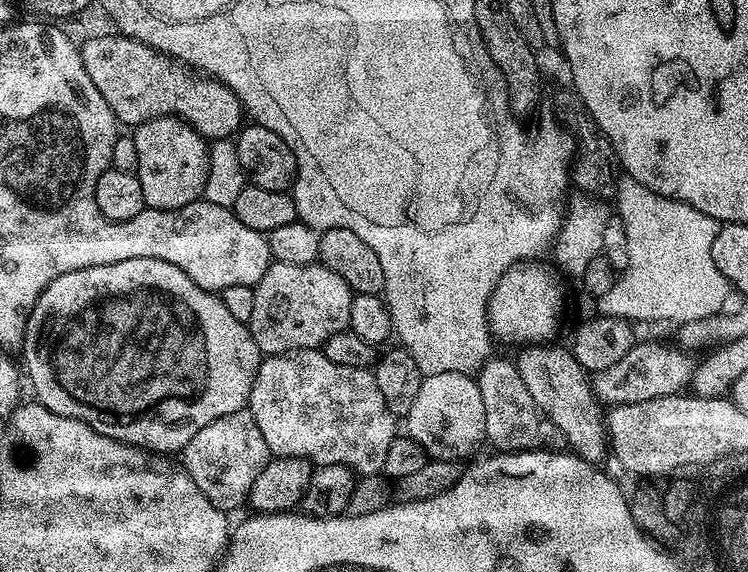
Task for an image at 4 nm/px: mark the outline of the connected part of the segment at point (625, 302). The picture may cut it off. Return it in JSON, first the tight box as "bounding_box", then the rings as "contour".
{"bounding_box":[597,178,732,324],"contour":[[[628,178],[623,184],[617,191],[617,194],[619,193],[617,211],[626,228],[629,261],[624,273],[617,277],[617,285],[597,301],[597,311],[603,316],[622,317],[630,322],[676,320],[675,323],[678,324],[697,321],[698,318],[710,317],[716,312],[723,311],[727,307],[726,302],[730,294],[732,295],[732,287],[714,264],[713,246],[717,238],[719,221],[680,200],[658,195],[639,184],[637,180]]]}

